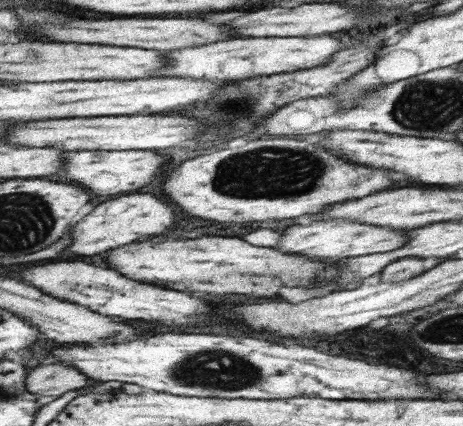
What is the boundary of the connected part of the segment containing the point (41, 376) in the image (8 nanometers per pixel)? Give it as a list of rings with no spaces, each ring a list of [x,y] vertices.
[[[44,361],[36,364],[27,378],[29,392],[39,396],[62,396],[70,390],[84,389],[92,379],[74,366]]]

